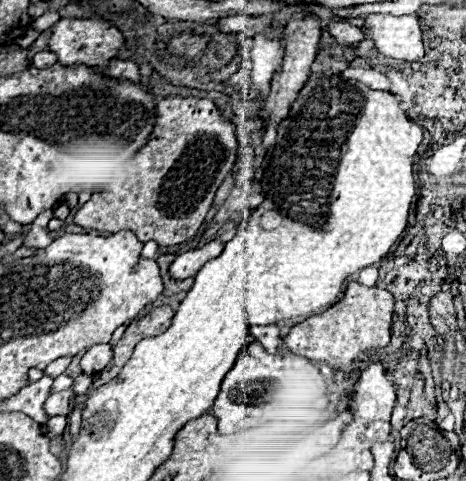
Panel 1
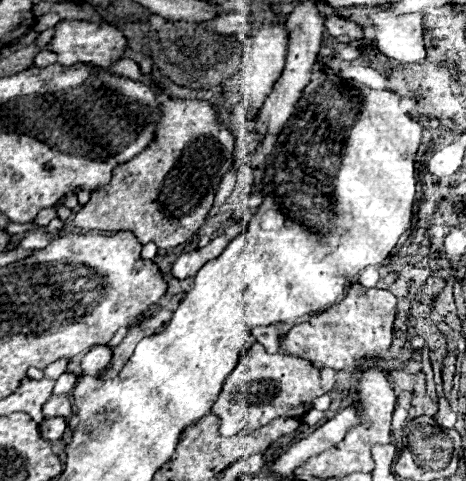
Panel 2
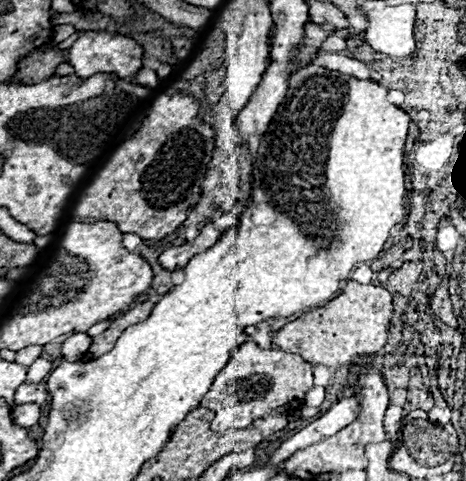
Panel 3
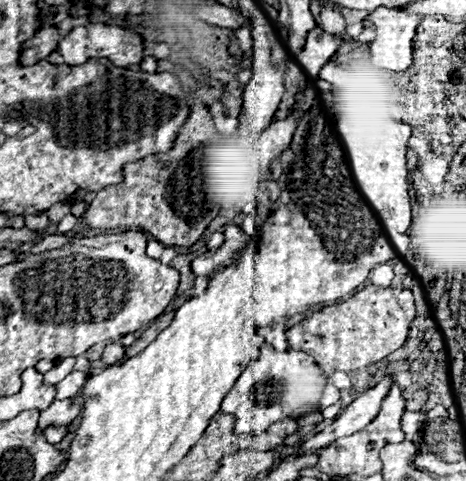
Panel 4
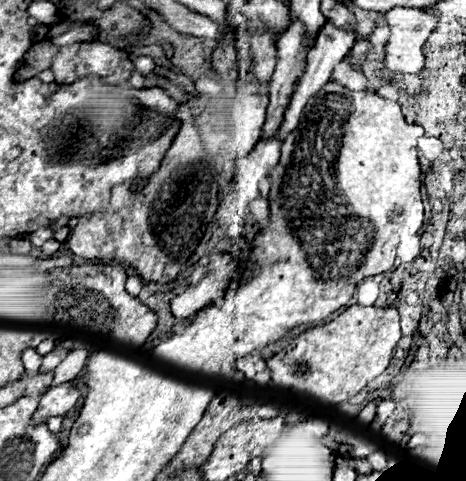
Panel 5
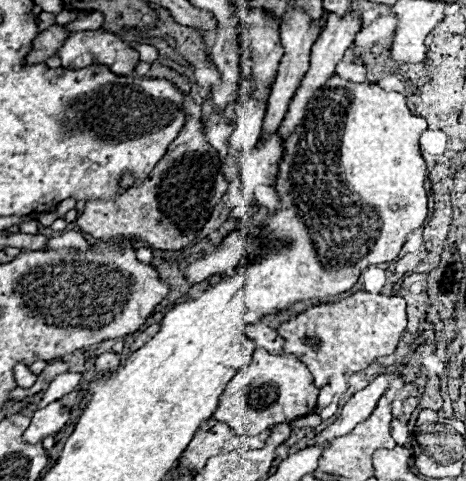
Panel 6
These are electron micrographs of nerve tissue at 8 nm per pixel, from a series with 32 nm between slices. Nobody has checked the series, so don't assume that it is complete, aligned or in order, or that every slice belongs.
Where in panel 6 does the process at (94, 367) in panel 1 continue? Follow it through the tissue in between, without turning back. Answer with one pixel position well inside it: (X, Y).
(106, 362)

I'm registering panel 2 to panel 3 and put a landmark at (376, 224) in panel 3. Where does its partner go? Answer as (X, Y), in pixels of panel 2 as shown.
(386, 230)

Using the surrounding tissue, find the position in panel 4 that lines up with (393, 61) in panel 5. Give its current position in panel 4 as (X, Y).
(381, 59)

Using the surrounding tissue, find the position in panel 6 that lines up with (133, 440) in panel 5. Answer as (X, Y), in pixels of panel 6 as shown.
(128, 454)

